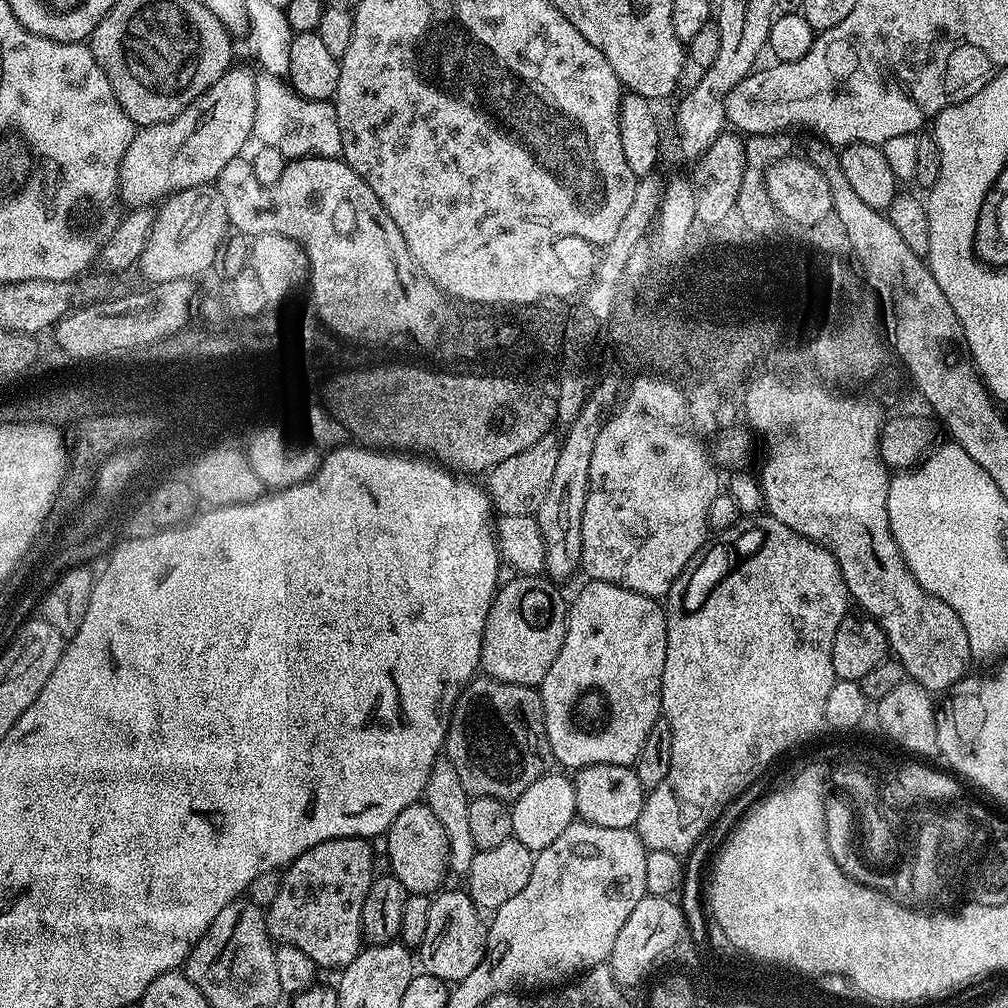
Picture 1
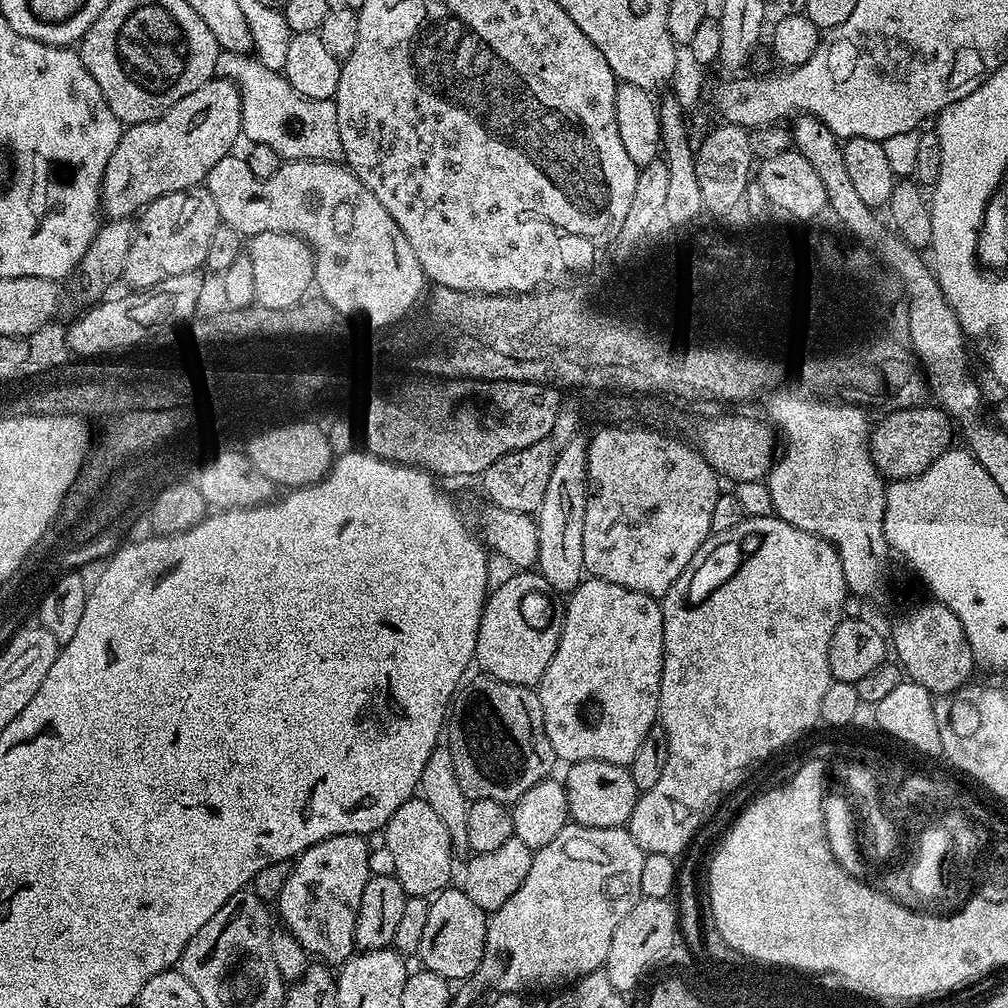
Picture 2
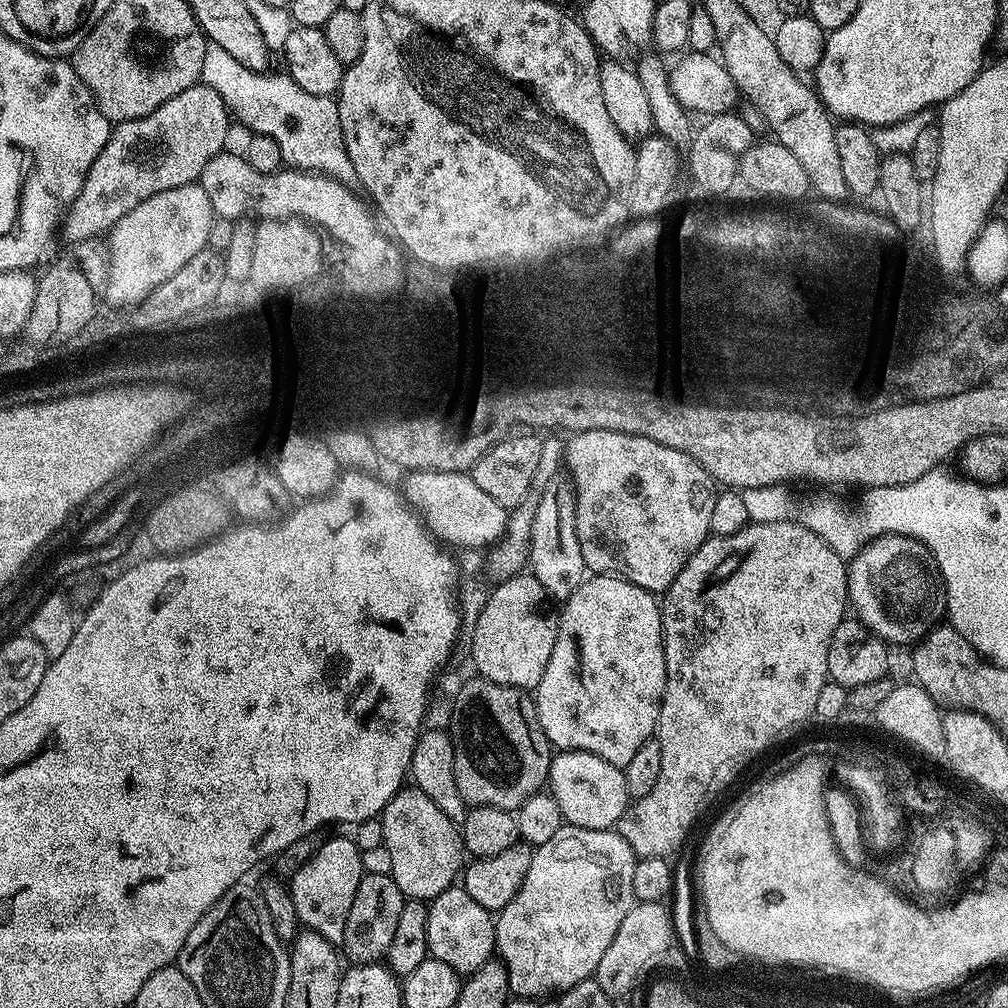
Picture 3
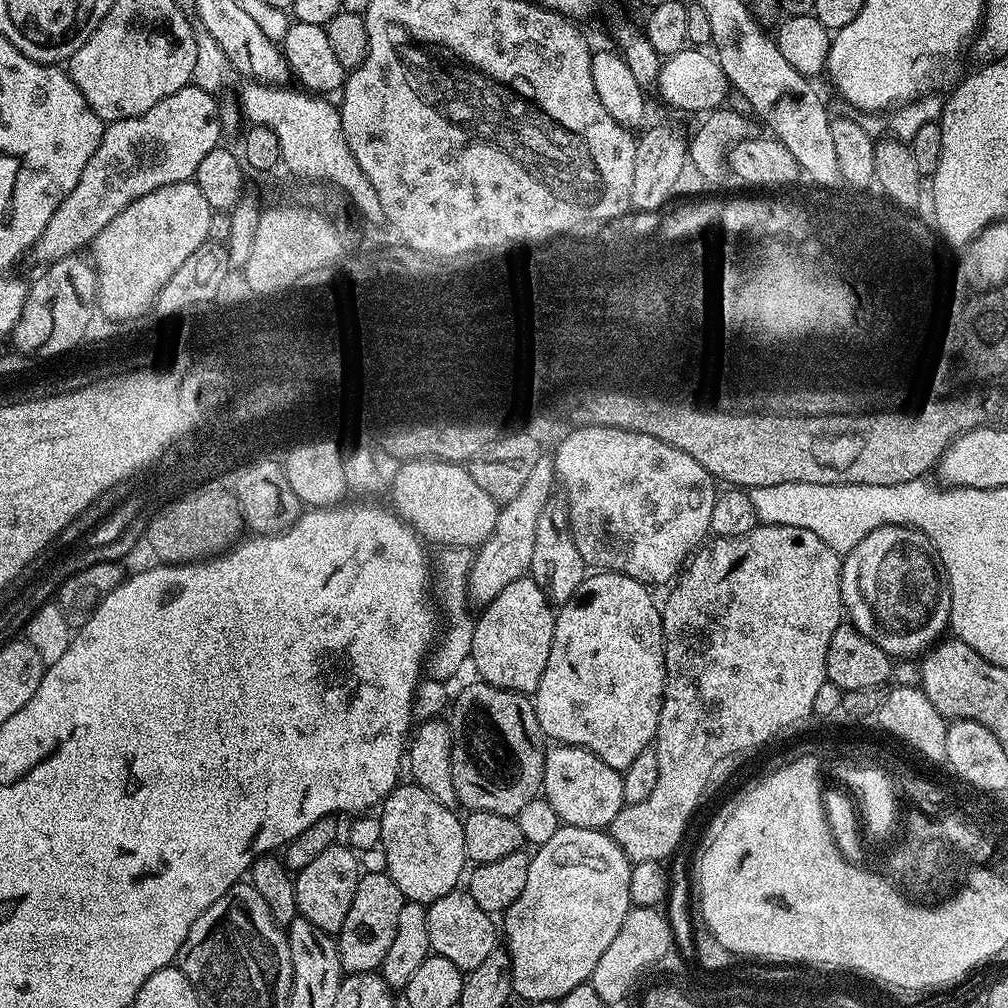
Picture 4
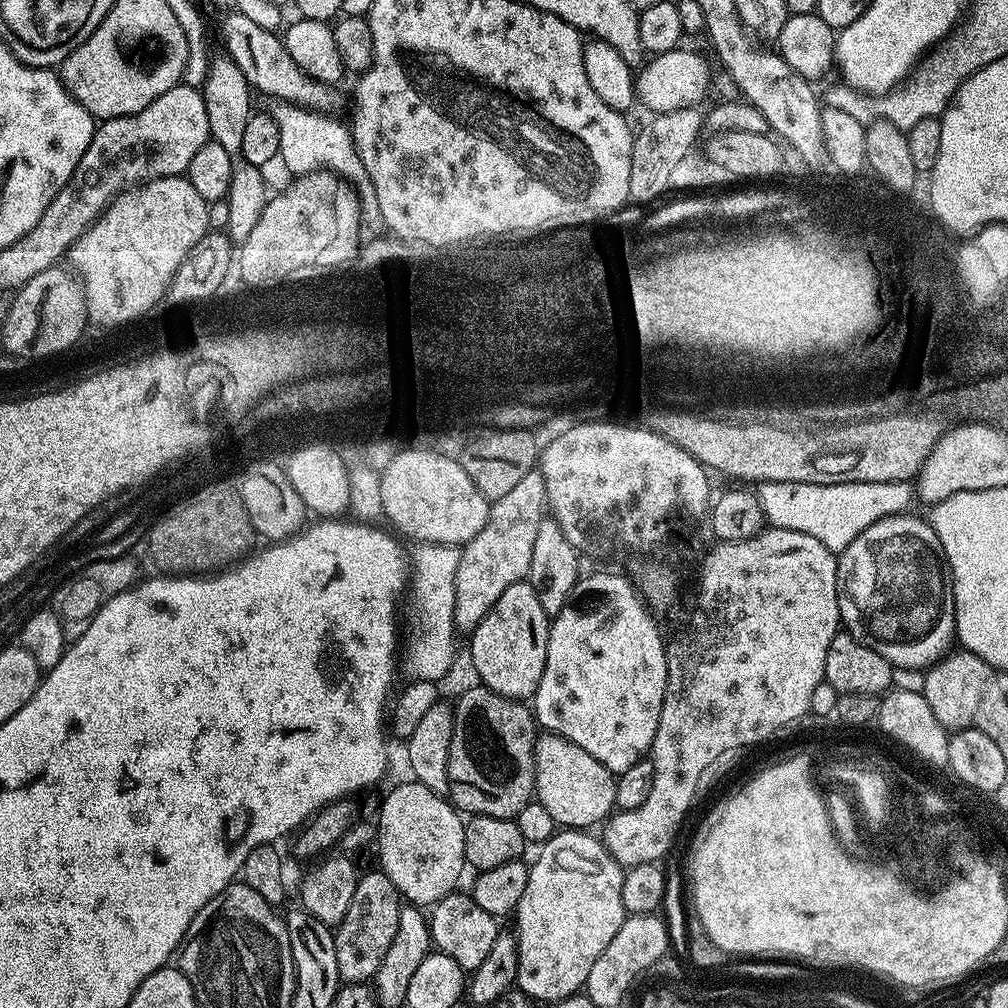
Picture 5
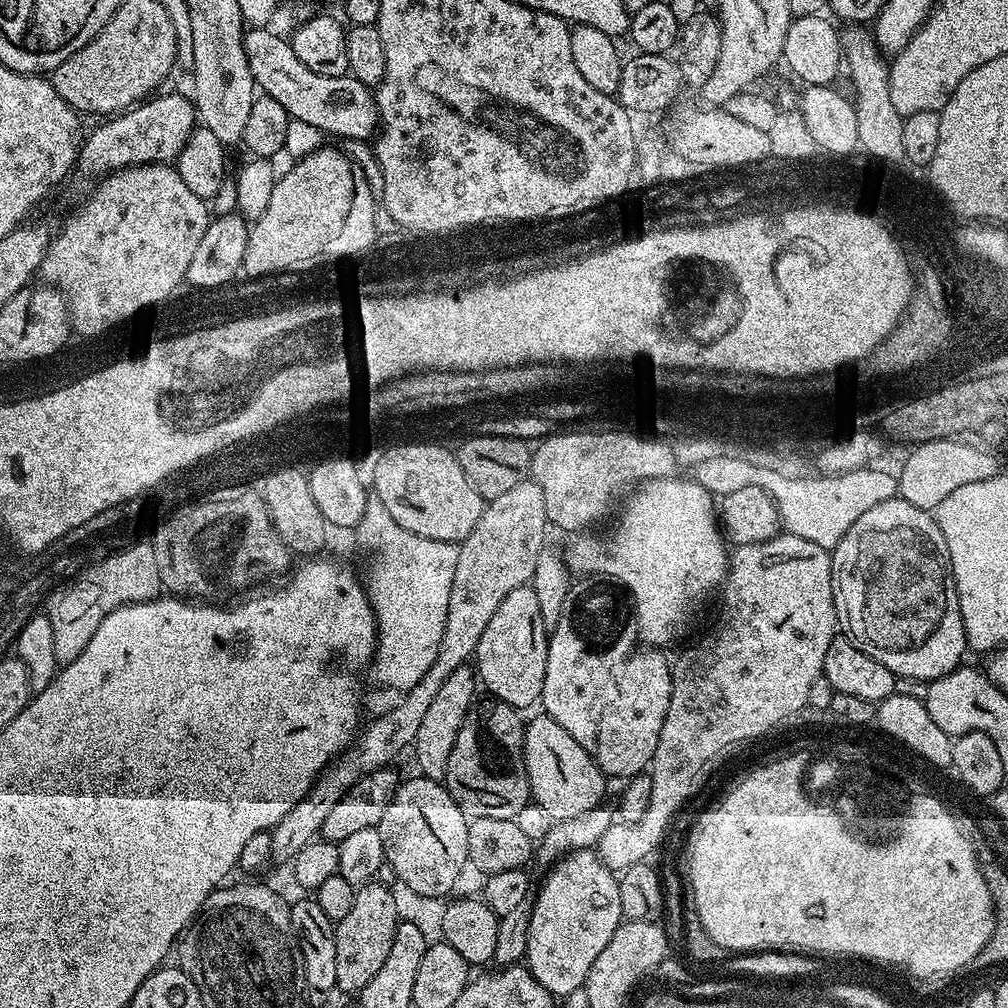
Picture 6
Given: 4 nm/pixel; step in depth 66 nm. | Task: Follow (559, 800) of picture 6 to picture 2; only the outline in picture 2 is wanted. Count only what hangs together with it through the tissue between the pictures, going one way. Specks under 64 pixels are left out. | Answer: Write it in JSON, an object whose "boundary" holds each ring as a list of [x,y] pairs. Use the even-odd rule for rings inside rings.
{"boundary":[[[577,760],[569,763],[567,768],[568,777],[563,777],[562,783],[568,791],[568,814],[575,823],[591,828],[618,828],[627,825],[630,814],[636,805],[638,793],[631,771],[625,765],[611,764],[601,760]]]}

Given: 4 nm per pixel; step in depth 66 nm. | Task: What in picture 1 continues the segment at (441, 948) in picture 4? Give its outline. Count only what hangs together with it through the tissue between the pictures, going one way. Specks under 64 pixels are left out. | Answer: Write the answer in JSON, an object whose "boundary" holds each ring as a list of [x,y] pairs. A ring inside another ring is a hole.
{"boundary":[[[440,890],[431,897],[430,918],[426,925],[426,938],[418,946],[418,964],[427,975],[445,982],[466,978],[478,962],[484,960],[484,947],[488,944],[488,929],[481,909],[468,897],[467,891],[444,892]]]}

